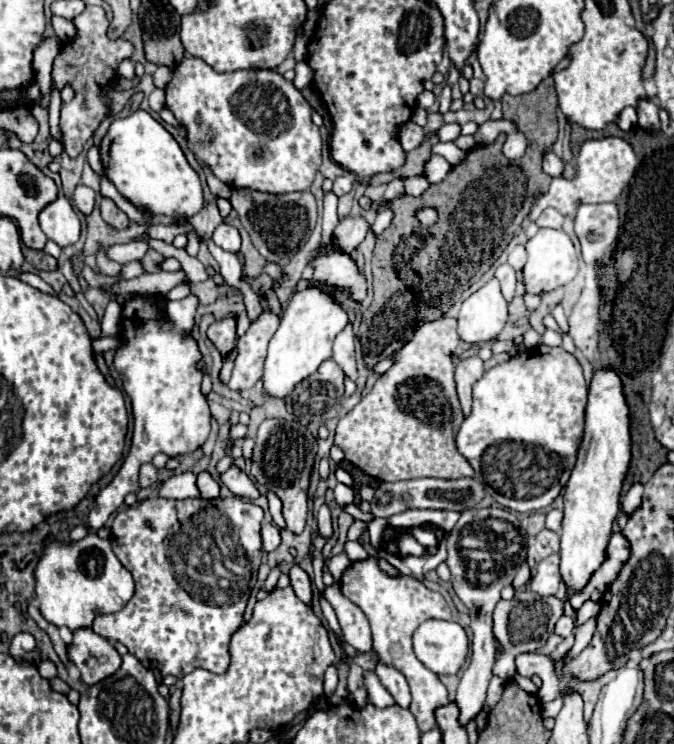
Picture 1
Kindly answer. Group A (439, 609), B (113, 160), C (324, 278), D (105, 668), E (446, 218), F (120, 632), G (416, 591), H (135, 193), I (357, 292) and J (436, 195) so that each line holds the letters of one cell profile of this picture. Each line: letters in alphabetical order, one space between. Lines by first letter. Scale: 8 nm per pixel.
A G
B H
C I
D
E J
F

